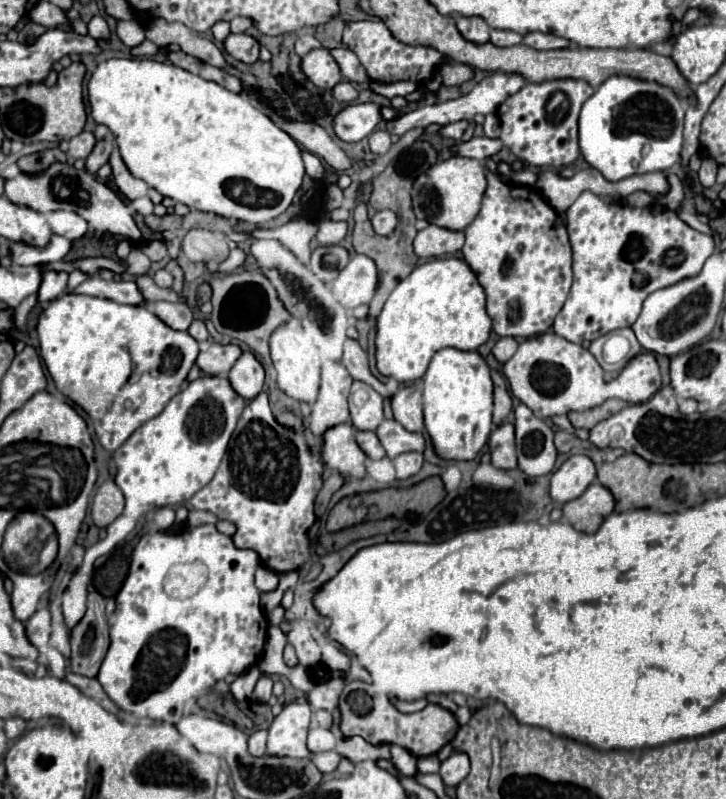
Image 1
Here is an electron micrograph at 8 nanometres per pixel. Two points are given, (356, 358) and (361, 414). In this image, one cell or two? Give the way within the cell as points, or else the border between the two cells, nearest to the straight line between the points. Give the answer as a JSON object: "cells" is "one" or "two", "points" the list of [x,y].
{"cells":"two","points":[[355,380],[363,381],[364,383],[370,385],[370,387],[373,387],[378,393],[380,393],[380,395],[383,395],[383,398],[385,400]]}

